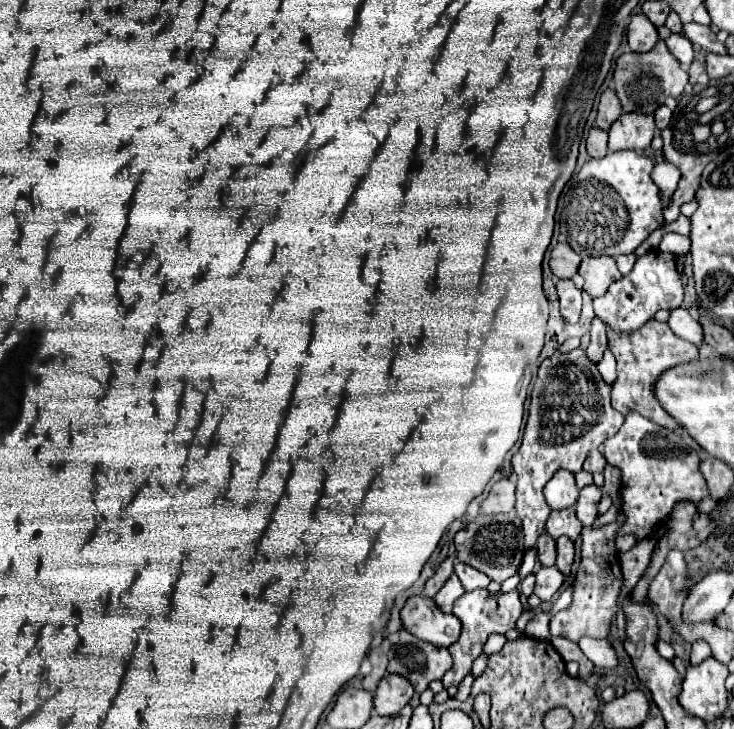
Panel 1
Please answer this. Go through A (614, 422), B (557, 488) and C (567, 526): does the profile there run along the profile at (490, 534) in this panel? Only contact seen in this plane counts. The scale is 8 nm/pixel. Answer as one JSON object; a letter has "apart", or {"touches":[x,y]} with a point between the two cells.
{"A":{"touches":[521,526]},"B":"apart","C":"apart"}

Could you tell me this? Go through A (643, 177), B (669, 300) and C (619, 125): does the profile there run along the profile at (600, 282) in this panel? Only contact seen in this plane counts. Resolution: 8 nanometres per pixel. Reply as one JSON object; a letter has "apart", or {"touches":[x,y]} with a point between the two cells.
{"A":{"touches":[599,255]},"B":{"touches":[609,287]},"C":"apart"}

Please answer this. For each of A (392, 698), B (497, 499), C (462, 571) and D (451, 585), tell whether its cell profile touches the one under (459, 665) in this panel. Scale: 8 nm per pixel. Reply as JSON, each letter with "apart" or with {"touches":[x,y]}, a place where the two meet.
{"A":"apart","B":"apart","C":{"touches":[476,589]},"D":{"touches":[456,600]}}

